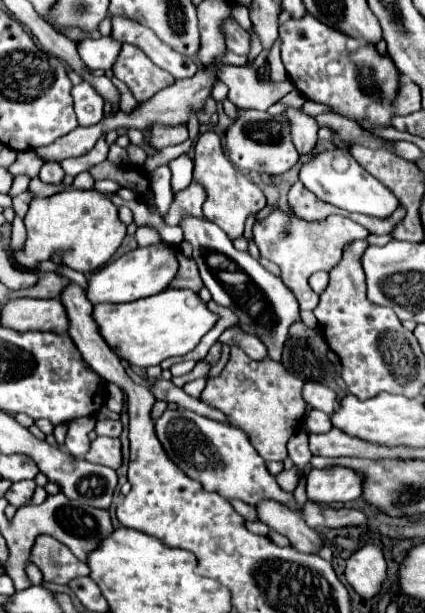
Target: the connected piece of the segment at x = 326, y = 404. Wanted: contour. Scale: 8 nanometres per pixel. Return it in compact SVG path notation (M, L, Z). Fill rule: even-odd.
M306 383L304 385L304 393L302 393L304 401L310 403L314 409L320 409L328 415L334 413L336 409L336 393L320 383Z

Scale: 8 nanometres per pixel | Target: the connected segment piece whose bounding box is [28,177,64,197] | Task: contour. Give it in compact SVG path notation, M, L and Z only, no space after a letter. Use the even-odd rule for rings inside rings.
M38 177L32 179L30 185L28 185L28 191L32 195L36 195L36 197L48 197L48 195L54 195L54 193L58 193L62 189L64 189L62 185L48 185L48 183L42 183Z

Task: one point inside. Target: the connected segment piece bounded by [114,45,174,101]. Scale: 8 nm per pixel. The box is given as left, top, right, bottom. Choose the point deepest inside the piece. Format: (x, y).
(143, 78)

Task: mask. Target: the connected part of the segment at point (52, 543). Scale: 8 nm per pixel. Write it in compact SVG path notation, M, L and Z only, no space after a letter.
M40 535L32 547L32 563L42 571L48 583L68 583L74 577L88 575L88 565L80 563L72 551L50 535Z

